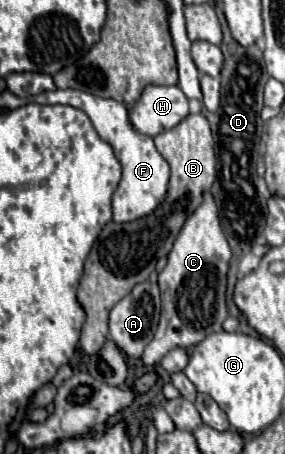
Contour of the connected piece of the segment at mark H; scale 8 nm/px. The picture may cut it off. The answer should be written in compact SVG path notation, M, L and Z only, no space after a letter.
M146 86L140 100L130 108L130 122L134 124L134 128L142 134L148 136L156 136L164 130L174 128L180 120L184 120L188 116L188 98L184 96L184 92L178 86Z

